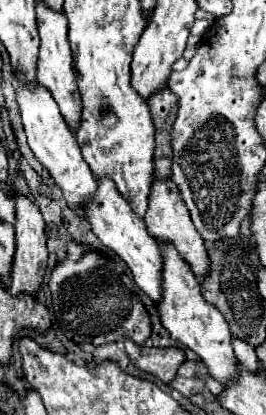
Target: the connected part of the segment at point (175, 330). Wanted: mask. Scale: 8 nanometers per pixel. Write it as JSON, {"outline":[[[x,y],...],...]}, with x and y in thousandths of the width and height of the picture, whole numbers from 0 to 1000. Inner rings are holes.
{"outline":[[[598,583],[598,602],[613,617],[613,689],[605,723],[590,728],[605,781],[635,795],[650,819],[718,839],[771,872],[786,901],[808,916],[823,916],[831,925],[868,920],[891,901],[891,867],[868,839],[861,781],[808,737],[786,737],[786,728],[771,728],[741,665],[711,651],[711,636],[673,622],[665,602],[650,602],[650,593],[620,593],[620,583]]]}

